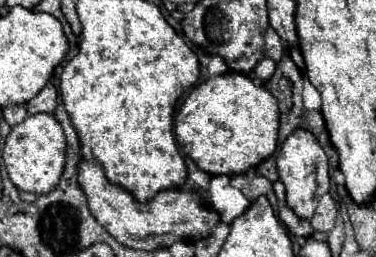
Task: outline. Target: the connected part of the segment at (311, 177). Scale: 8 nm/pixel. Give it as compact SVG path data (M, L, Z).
M296 129L284 143L278 155L278 175L286 187L286 205L302 219L310 219L316 211L318 195L330 190L328 157L316 137L306 129Z

